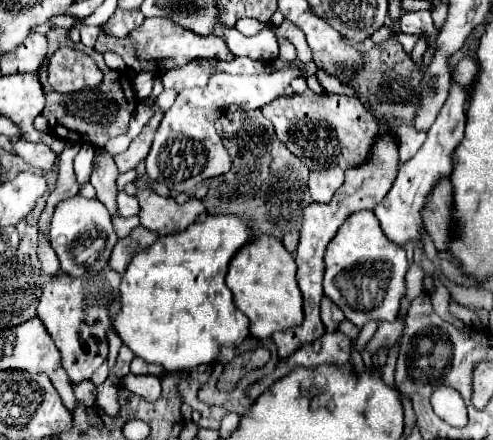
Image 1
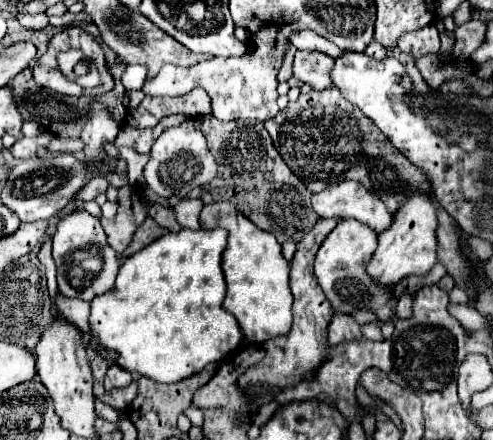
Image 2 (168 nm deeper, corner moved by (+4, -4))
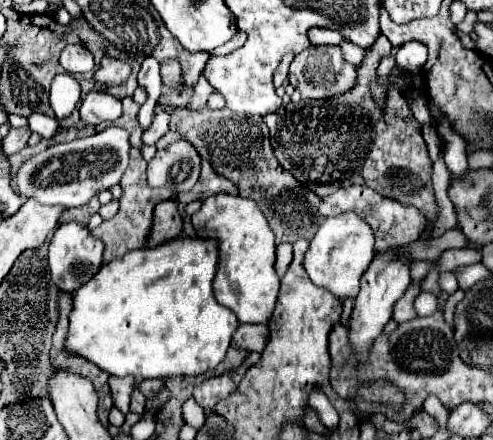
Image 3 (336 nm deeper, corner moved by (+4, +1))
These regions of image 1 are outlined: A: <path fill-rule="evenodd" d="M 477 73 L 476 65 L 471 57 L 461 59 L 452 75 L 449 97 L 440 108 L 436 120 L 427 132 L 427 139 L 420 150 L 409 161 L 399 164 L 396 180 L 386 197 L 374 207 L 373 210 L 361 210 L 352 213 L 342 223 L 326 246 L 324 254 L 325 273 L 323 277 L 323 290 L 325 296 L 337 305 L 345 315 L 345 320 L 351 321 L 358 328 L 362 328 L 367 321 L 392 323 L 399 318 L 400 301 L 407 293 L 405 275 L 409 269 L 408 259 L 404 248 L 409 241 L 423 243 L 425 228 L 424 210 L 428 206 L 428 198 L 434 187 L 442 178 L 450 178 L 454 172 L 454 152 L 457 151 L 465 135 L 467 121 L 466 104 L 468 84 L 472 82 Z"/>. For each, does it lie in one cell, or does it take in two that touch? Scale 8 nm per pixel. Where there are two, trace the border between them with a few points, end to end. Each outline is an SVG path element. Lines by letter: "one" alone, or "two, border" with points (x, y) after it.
A: two, border (373, 210), (373, 215), (377, 219), (382, 233), (389, 241), (403, 248)

